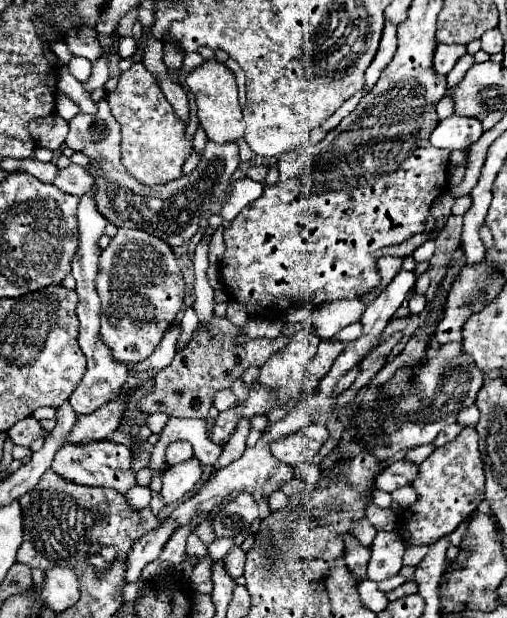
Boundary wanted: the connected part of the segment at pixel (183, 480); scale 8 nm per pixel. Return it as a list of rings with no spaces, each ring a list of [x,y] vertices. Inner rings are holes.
[[[189,458],[177,466],[171,466],[163,476],[163,488],[161,488],[165,504],[181,500],[187,492],[195,488],[201,476],[203,476],[203,468],[197,458]]]

